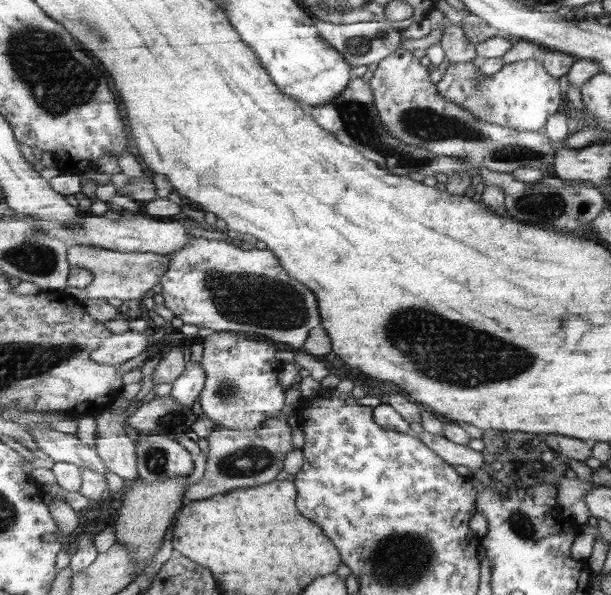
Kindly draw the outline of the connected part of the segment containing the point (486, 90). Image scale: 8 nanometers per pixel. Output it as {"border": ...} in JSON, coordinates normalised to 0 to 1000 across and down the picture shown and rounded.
{"border":[[[869,99],[863,103],[849,103],[846,106],[825,108],[823,113],[810,124],[791,126],[774,109],[774,106],[745,106],[728,116],[728,124],[722,129],[722,136],[715,139],[718,155],[725,161],[732,161],[735,168],[761,178],[764,185],[771,185],[777,195],[800,205],[804,208],[817,208],[820,212],[833,212],[843,218],[882,222],[890,220],[895,205],[908,190],[925,185],[925,168],[921,153],[918,153],[918,136],[913,129],[902,126],[895,114],[889,111],[889,104],[882,99]]]}

